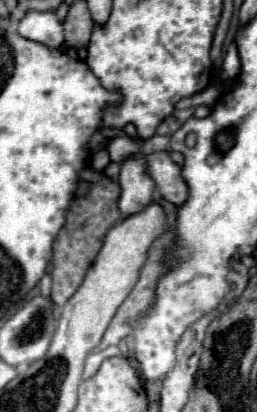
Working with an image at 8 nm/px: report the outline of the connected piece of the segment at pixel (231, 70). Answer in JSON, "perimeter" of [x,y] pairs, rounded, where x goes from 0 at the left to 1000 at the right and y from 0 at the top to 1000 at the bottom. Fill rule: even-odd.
{"perimeter":[[[899,107],[875,131],[875,146],[868,146],[868,170],[891,189],[914,189],[930,180],[930,165],[938,165],[938,150],[930,150],[930,131],[922,131],[922,112]]]}

